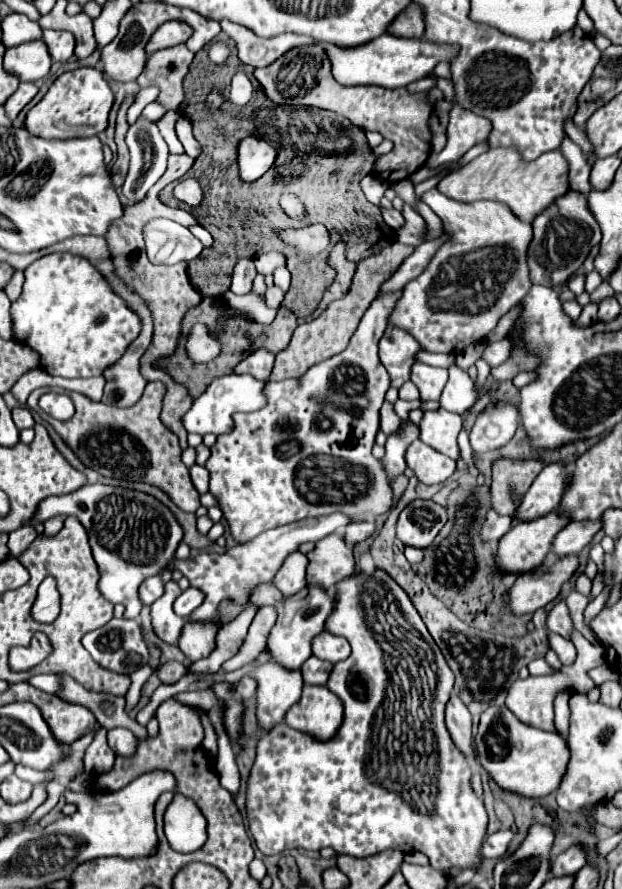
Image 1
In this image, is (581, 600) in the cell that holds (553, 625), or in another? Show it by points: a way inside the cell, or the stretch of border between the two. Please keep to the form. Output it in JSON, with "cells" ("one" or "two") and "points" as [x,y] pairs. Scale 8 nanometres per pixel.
{"cells":"two","points":[[563,598],[566,602],[566,605],[568,606],[569,614],[573,623],[573,628]]}

